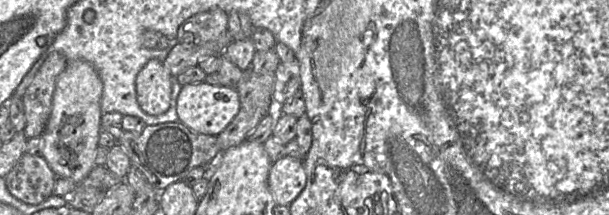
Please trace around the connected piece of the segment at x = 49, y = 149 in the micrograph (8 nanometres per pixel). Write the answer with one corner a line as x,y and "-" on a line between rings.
67,60
66,68
56,80
51,113
40,136
40,155
57,177
79,184
98,166
95,156
102,130
102,91
103,83
93,65
84,60

